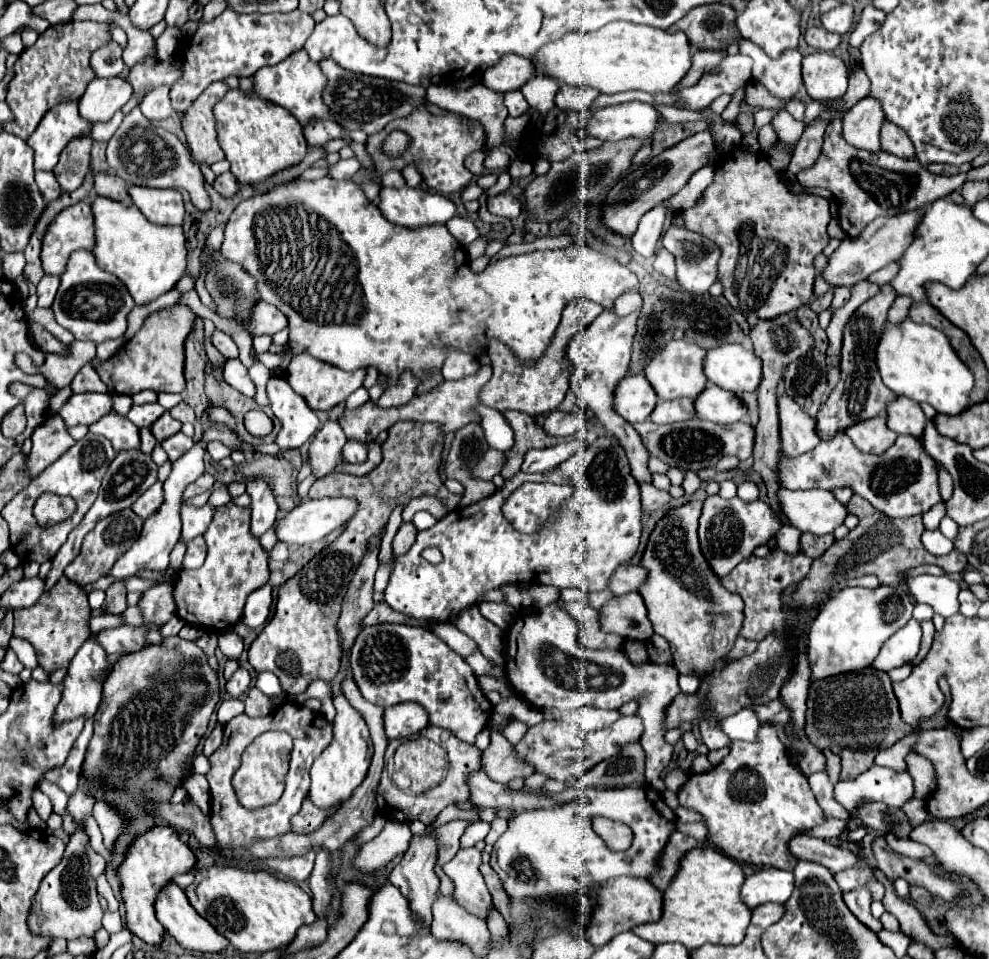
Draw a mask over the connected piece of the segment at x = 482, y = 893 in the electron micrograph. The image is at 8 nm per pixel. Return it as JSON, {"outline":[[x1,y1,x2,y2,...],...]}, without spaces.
{"outline":[[461,848,455,858,443,866,443,870,455,884,453,898,463,908,469,908,469,912,477,912,477,916,487,918,487,912,493,902,479,872,479,866,481,852,477,848]]}

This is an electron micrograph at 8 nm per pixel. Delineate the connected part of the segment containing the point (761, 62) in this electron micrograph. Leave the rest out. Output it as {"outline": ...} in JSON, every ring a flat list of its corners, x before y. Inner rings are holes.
{"outline":[[743,40,739,44,741,54,747,54,753,59,752,78,759,80,773,96,793,98,803,84,801,80,801,52,785,50,779,58,769,58,759,46],[745,42,745,44,743,44]]}

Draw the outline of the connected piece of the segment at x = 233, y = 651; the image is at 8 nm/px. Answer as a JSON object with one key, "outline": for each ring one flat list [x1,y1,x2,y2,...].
{"outline":[[233,630,219,634,219,648,227,658,239,658,244,650,243,638,237,636]]}

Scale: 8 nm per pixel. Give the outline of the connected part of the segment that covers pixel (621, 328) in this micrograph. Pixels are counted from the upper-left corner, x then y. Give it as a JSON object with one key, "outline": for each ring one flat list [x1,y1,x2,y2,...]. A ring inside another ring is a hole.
{"outline":[[605,310,593,324,589,324,585,330,581,330,567,344,565,360,569,362,567,372,569,372,571,390,577,394,579,400,583,400,587,406,591,406,591,410,595,412,599,422,607,428,607,432,611,432,621,442,621,446,627,450,631,472,633,472,635,480,651,482,651,472,647,468,647,452,645,452,645,446,641,444,639,432,627,420,623,420,613,408,613,392,629,368,635,320,637,320,637,314,631,314,631,316,619,320,619,318,615,318,615,314,611,310]]}

